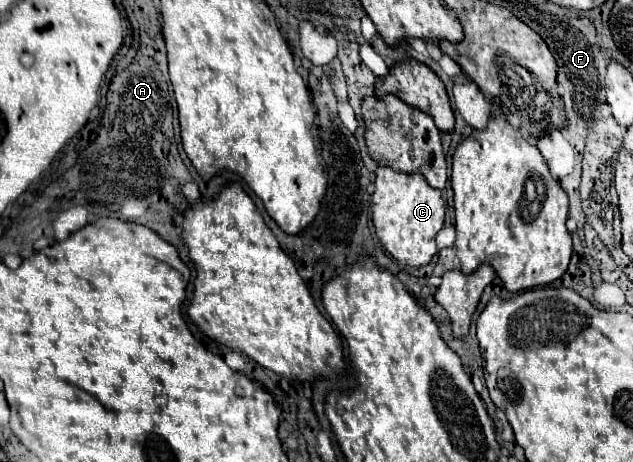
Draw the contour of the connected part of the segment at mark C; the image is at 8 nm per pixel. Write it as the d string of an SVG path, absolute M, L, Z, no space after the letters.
M380 165L376 169L374 193L372 193L372 223L384 249L400 263L422 267L438 253L436 233L444 225L446 203L442 193L428 187L422 175L400 173L392 167Z

